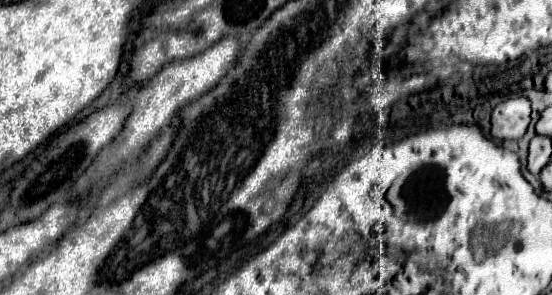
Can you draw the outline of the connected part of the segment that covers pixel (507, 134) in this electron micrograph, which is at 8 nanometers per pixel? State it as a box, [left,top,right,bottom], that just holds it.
[492,97,530,139]

